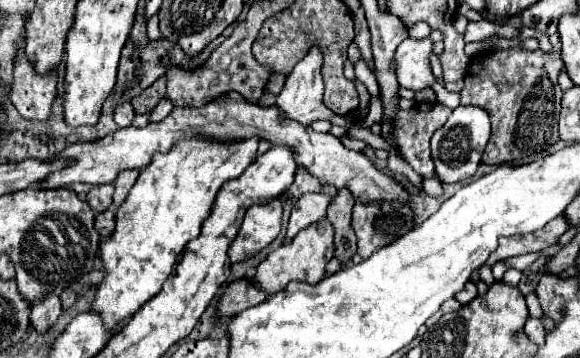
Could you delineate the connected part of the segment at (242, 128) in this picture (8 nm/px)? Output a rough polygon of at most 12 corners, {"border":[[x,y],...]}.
{"border":[[237,91],[69,145],[41,187],[113,183],[185,135],[261,137],[361,201],[409,193],[339,137]]}

